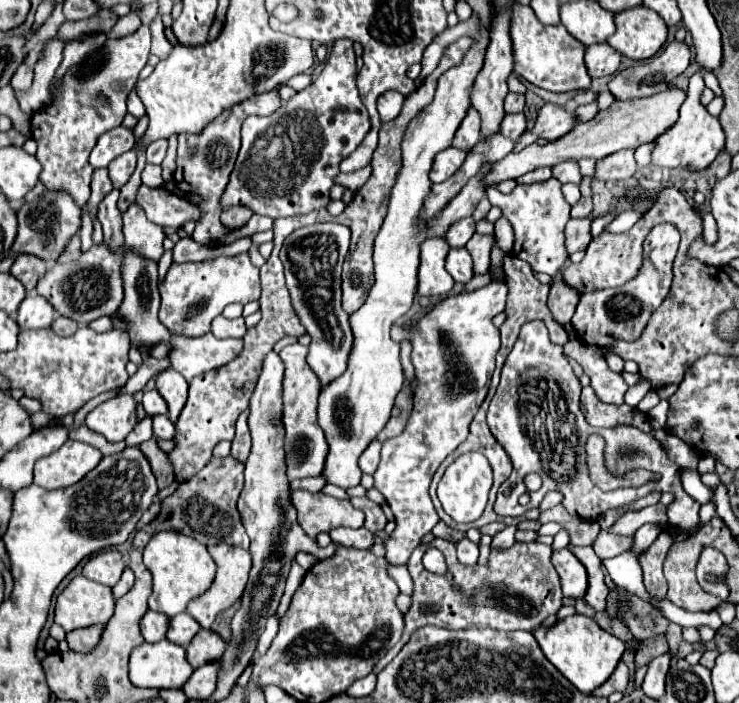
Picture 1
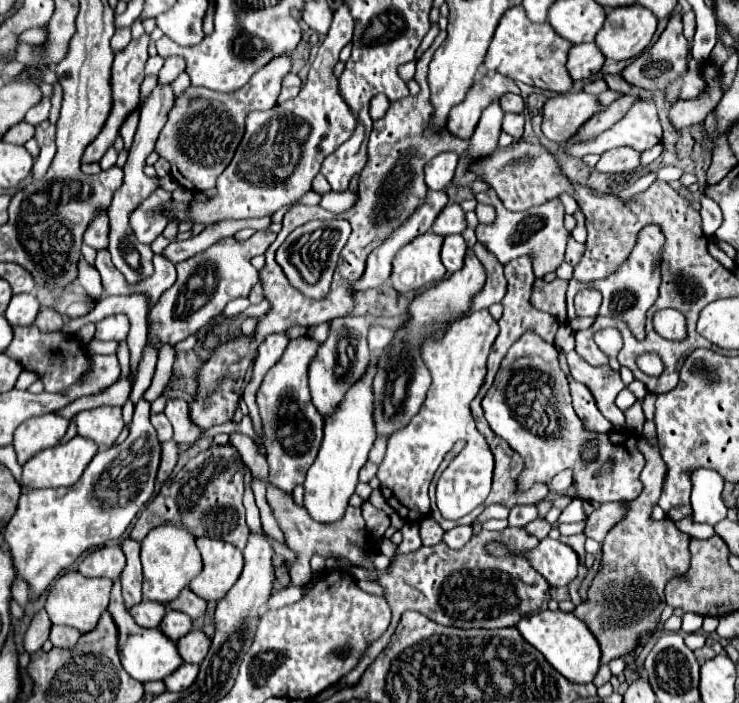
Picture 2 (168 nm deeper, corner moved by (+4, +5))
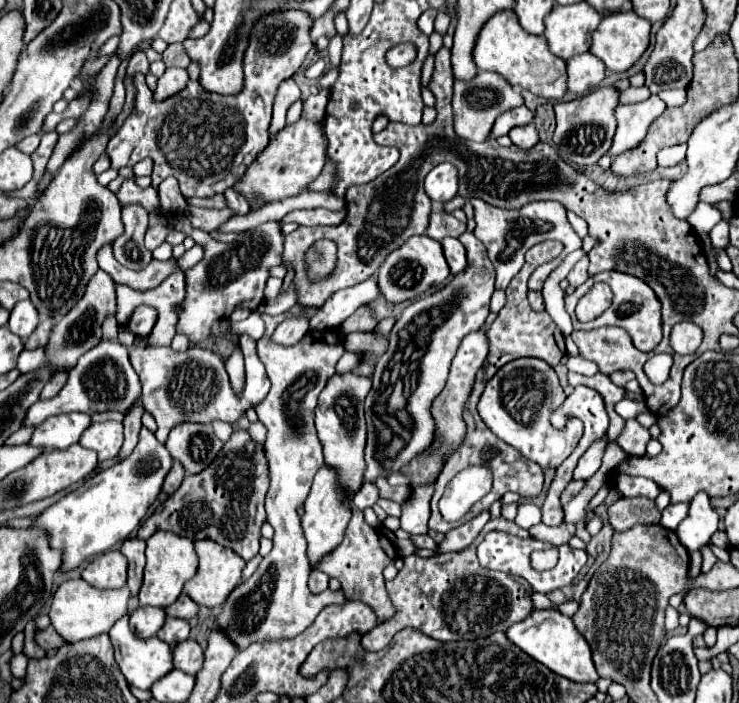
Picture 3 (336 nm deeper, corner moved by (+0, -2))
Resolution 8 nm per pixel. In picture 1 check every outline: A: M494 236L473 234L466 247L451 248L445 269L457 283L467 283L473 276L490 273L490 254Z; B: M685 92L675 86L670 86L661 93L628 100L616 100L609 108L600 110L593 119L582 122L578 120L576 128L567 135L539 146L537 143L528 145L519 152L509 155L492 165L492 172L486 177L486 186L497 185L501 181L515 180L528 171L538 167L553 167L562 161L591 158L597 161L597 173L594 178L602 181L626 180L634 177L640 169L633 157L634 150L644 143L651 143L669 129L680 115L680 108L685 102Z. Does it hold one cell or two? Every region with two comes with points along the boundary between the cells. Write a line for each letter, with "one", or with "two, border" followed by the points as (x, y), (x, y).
A: two, border (466, 247), (472, 259), (472, 273), (474, 275)
B: two, border (633, 150), (631, 148), (623, 148), (596, 160)

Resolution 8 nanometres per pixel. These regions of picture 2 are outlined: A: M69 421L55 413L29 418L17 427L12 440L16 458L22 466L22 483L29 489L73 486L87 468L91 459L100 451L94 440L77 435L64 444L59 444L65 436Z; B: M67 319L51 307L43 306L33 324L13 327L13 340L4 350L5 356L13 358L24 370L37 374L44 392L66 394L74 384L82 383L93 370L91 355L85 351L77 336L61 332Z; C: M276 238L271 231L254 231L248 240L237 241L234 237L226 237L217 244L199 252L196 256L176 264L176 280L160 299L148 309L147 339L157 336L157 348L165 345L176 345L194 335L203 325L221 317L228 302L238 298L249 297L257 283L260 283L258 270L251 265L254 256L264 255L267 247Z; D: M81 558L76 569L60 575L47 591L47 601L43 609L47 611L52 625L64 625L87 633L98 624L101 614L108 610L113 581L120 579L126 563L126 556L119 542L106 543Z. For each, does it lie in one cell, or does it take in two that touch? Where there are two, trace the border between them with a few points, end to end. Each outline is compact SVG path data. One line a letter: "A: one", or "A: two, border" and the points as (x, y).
A: two, border (58, 444), (37, 451), (22, 466)
B: two, border (33, 323), (42, 331), (60, 331)
C: one
D: two, border (76, 568), (84, 575), (101, 576), (112, 581)

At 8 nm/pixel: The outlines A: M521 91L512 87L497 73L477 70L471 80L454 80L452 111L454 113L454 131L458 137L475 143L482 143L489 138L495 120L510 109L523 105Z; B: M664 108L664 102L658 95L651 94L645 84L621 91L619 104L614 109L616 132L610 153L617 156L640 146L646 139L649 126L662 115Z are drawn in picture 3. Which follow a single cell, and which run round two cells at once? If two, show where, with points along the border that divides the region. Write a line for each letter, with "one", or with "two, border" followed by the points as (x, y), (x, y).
A: one
B: two, border (651, 94), (646, 99), (637, 102), (619, 102)

